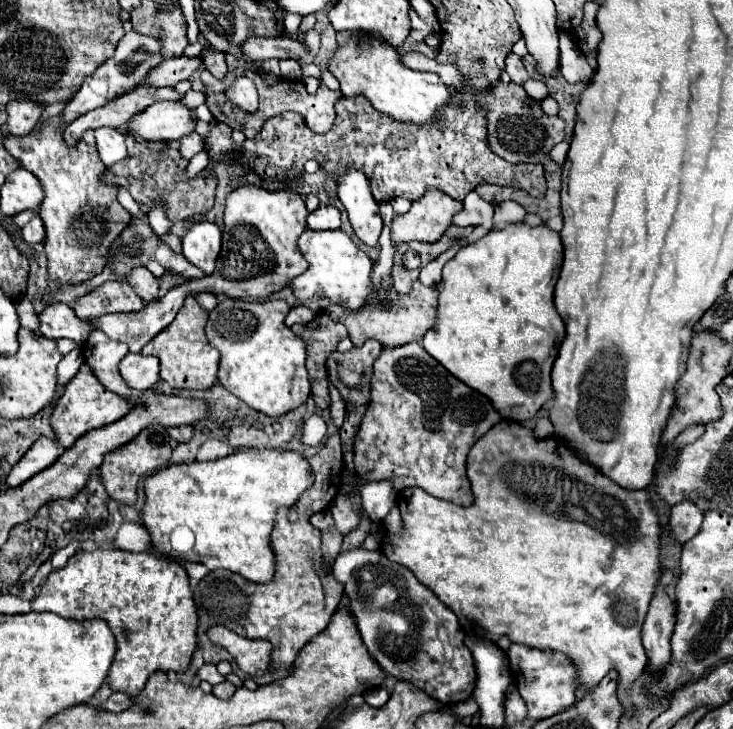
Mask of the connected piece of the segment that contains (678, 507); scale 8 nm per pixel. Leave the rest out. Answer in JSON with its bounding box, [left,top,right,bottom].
[670,501,704,545]

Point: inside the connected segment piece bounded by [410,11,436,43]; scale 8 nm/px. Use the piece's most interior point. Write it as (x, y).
(420, 30)

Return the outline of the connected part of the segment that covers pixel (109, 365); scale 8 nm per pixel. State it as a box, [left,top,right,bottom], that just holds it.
[82,331,132,399]

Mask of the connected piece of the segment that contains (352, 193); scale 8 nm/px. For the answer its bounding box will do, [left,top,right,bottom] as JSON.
[338,167,382,245]

